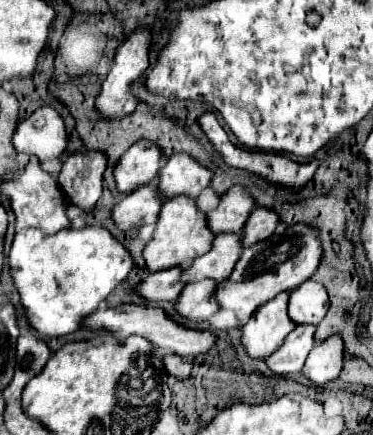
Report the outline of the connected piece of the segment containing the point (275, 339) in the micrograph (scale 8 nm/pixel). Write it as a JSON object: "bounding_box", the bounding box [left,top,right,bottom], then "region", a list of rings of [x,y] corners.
{"bounding_box":[240,293,296,359],"region":[[[288,293],[274,297],[270,303],[262,305],[242,329],[240,345],[246,349],[250,359],[266,359],[296,327],[286,313],[286,303]]]}

